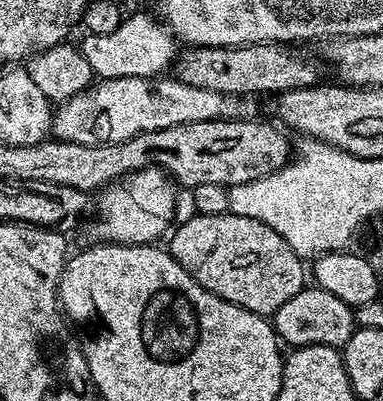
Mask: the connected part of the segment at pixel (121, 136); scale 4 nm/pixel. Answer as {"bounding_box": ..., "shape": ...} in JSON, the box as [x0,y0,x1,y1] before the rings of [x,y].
{"bounding_box":[51,74,241,144],"shape":[[[161,74],[97,79],[70,99],[55,105],[51,135],[57,140],[79,144],[121,144],[143,132],[241,115],[241,101],[236,96],[227,92],[202,90],[198,86],[186,86],[178,79],[167,80],[166,77]]]}

